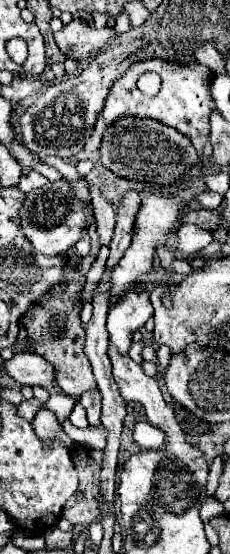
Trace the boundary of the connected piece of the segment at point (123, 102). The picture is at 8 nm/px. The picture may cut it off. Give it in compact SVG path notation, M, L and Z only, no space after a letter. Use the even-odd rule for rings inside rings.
M162 59L132 63L126 69L126 73L110 89L110 95L108 95L106 107L104 107L104 121L106 121L106 125L112 125L112 121L118 121L120 117L154 119L154 121L160 121L164 125L174 127L176 131L184 133L188 139L196 139L200 135L208 137L208 133L210 133L208 117L210 117L210 109L214 109L214 103L210 101L210 79L212 79L212 71L200 63L196 63L196 65L172 65L168 61L162 61ZM146 71L154 71L162 77L162 87L160 87L158 95L154 95L154 97L144 95L136 87L138 77Z

